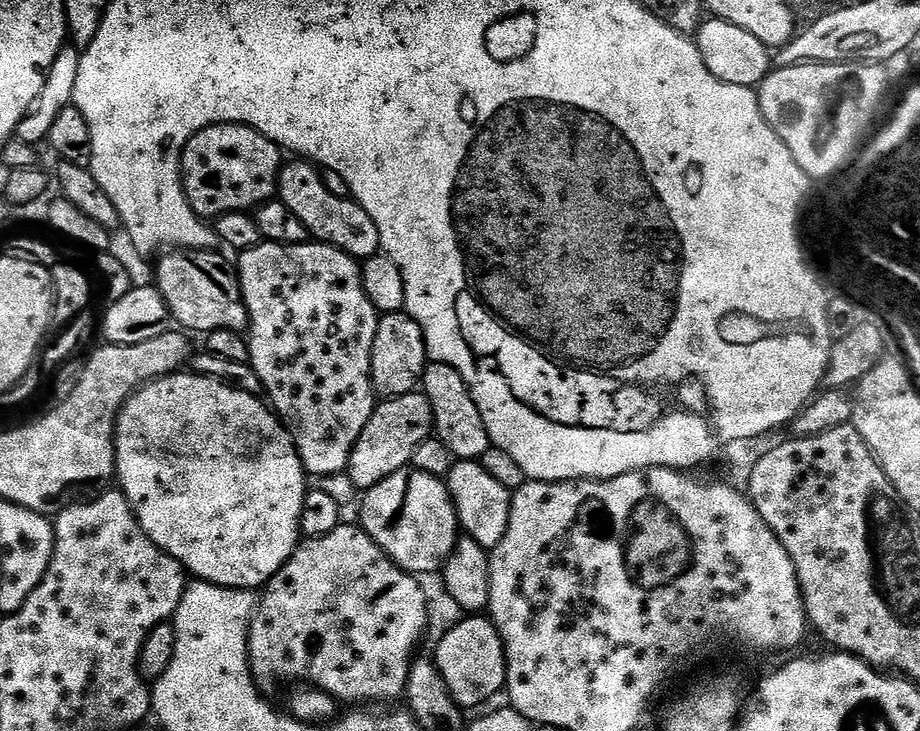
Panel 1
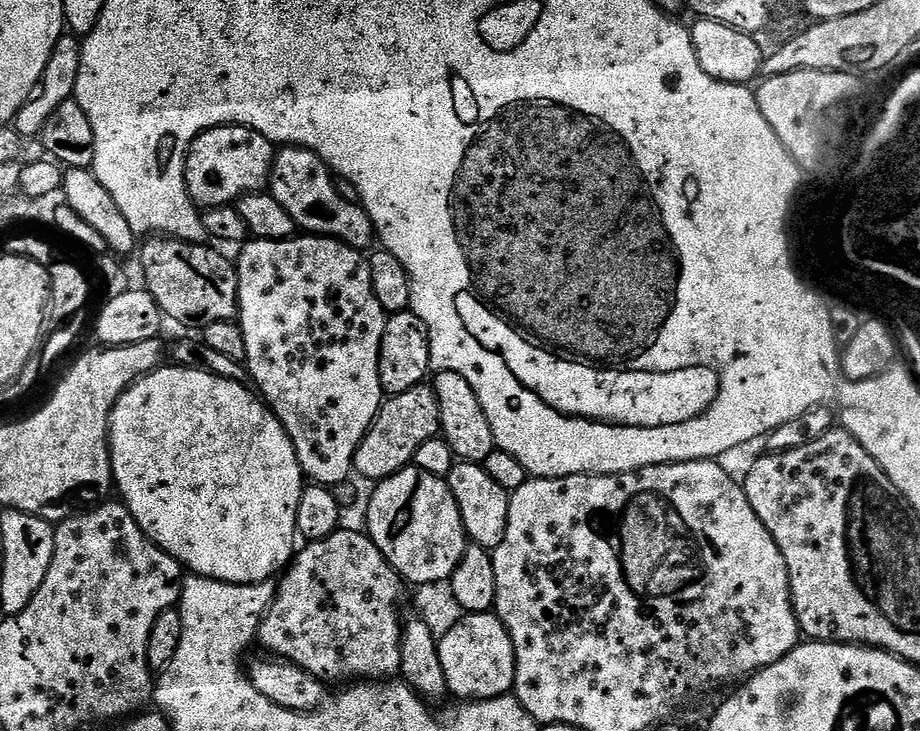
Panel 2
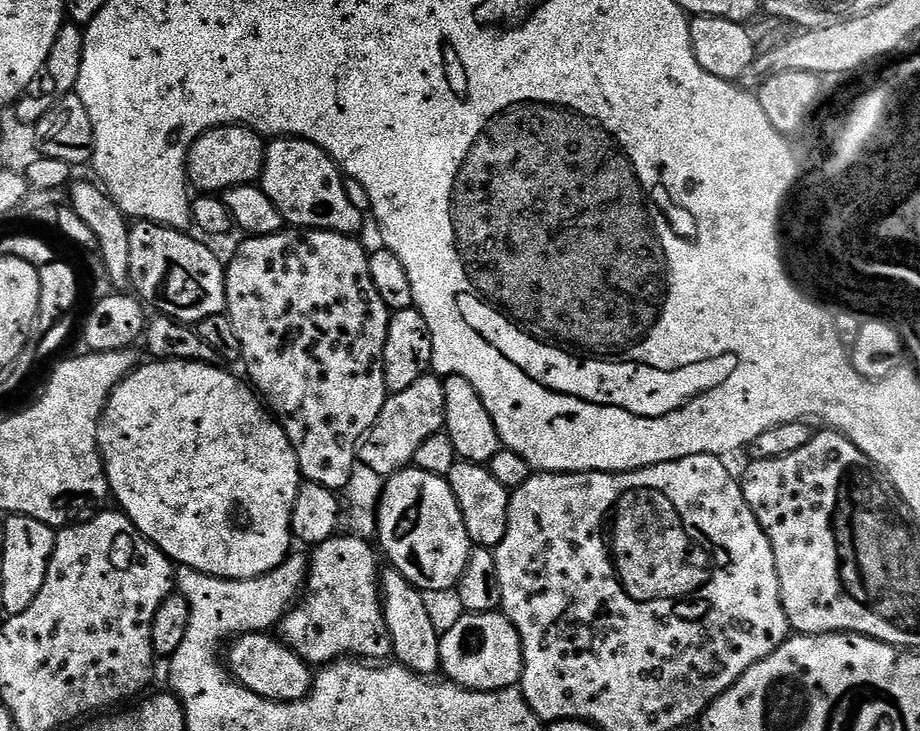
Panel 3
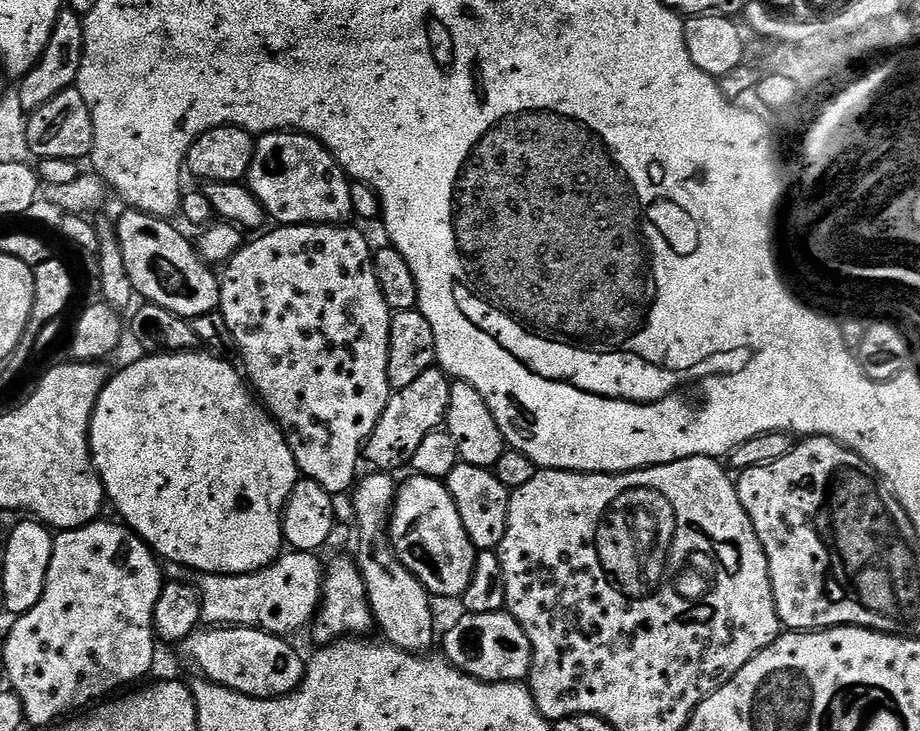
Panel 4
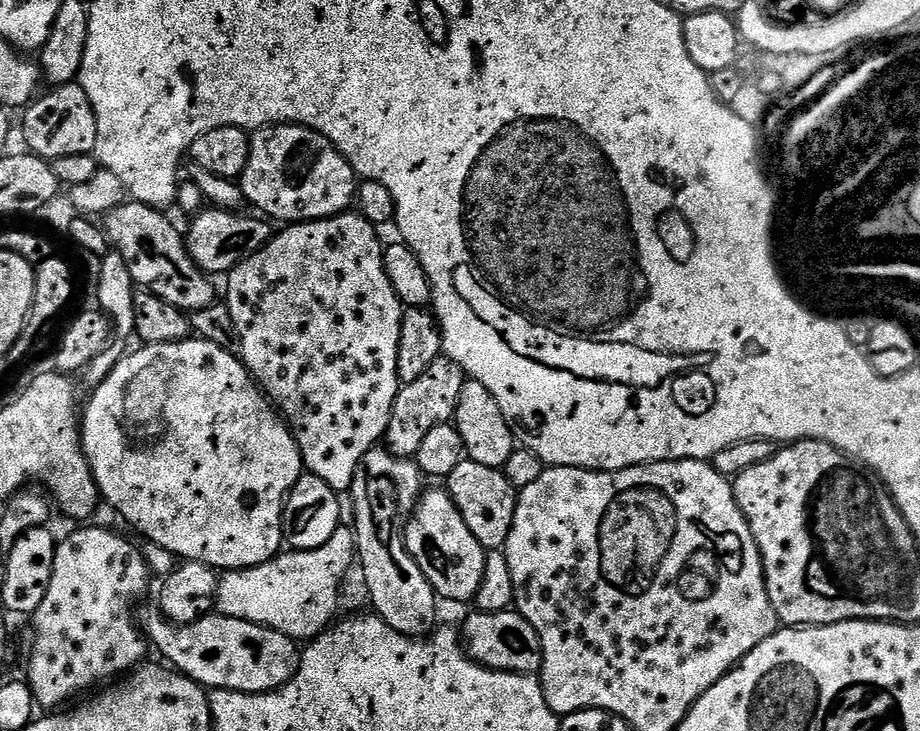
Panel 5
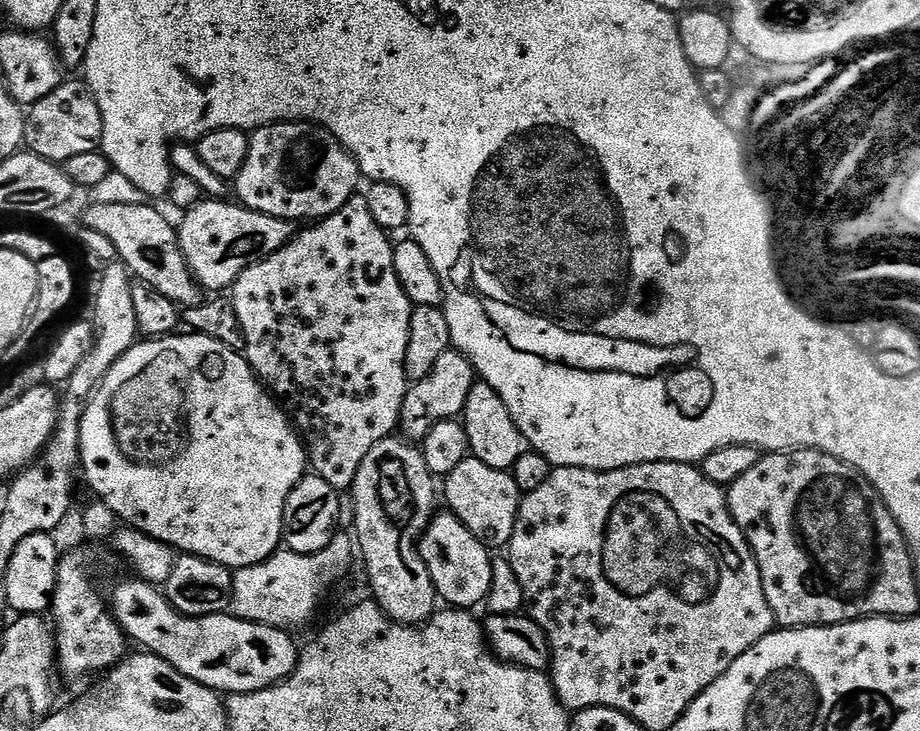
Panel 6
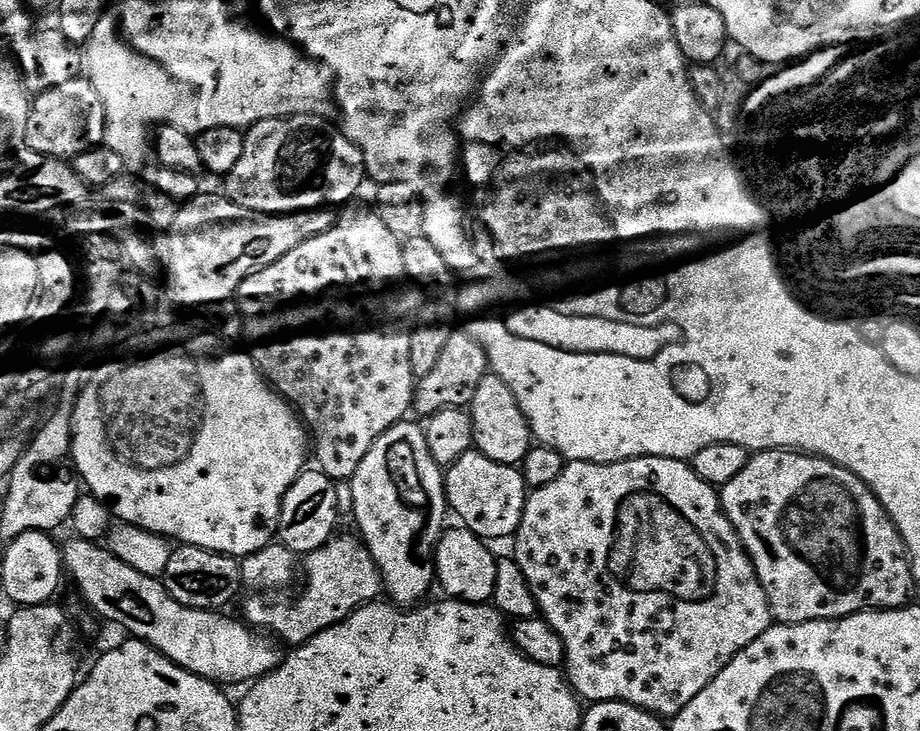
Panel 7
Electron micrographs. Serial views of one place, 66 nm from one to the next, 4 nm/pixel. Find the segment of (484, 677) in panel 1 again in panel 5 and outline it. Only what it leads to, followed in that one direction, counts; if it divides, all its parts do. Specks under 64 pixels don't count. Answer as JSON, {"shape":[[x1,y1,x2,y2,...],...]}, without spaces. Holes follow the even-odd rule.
{"shape":[[473,611,462,625,462,643,471,660,484,665,485,668,495,668,497,672,523,672,536,674,540,671,540,639,522,618,519,612,477,612]]}

